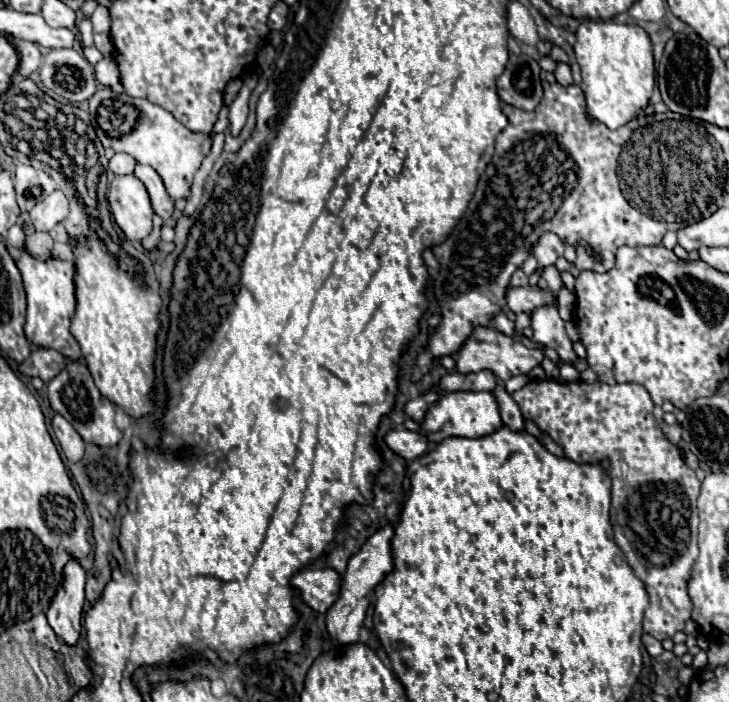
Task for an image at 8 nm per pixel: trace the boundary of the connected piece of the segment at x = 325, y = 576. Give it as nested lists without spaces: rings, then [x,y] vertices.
[[[330,568],[300,570],[290,580],[290,584],[298,598],[320,614],[324,614],[334,604],[340,592],[340,576]]]

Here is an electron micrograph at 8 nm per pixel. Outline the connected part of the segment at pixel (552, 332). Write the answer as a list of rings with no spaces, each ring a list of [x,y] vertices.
[[[546,304],[532,310],[530,320],[534,330],[534,342],[554,348],[560,354],[560,358],[568,364],[576,360],[572,340],[564,332],[564,320],[560,318],[556,304]]]

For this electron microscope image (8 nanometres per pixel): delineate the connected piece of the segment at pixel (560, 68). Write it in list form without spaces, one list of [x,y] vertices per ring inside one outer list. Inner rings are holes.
[[[556,62],[554,76],[556,76],[558,84],[562,84],[562,86],[570,86],[572,84],[572,72],[570,72],[570,66],[566,62]]]

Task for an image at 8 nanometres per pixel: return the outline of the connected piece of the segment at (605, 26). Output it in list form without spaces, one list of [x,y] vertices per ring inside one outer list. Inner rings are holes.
[[[582,20],[576,30],[574,54],[582,70],[586,116],[610,130],[632,120],[636,104],[650,102],[654,92],[654,54],[652,40],[636,24],[616,24],[612,20]]]

